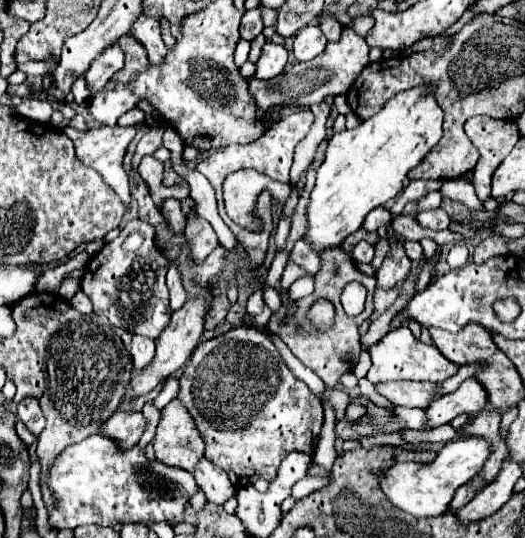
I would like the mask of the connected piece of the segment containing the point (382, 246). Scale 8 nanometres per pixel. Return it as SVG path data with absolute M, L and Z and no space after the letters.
M388 240L378 241L378 243L375 245L374 250L375 250L375 255L371 264L373 265L373 267L375 267L376 270L378 270L383 263L385 255L387 255L387 253L390 250Z

